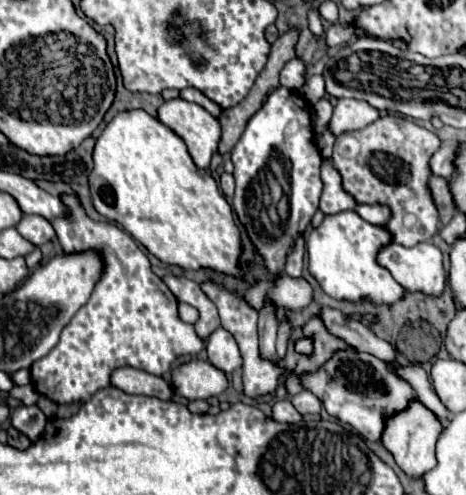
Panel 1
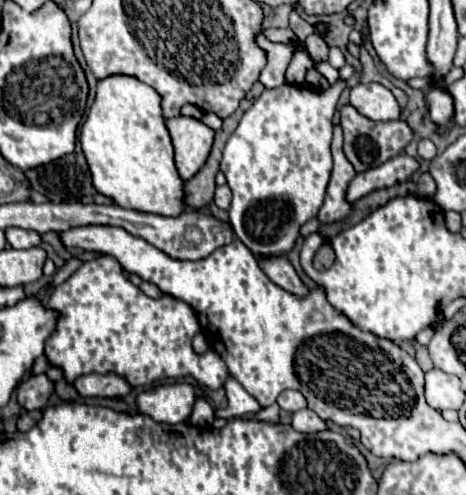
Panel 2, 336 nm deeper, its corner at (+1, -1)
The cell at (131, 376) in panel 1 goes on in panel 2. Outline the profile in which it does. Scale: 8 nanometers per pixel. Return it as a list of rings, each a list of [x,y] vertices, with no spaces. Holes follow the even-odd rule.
[[[86,374],[74,380],[74,388],[80,396],[98,396],[98,398],[122,398],[132,388],[130,384],[116,374]]]

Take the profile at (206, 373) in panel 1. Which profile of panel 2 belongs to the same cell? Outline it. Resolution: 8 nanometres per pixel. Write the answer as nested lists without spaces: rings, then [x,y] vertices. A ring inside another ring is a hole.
[[[162,384],[138,394],[136,412],[160,424],[178,424],[190,418],[194,394],[198,396],[200,392],[190,384]]]

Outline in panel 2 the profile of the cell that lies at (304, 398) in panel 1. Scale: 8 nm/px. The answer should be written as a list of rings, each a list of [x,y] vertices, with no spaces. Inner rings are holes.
[[[284,390],[278,396],[278,406],[286,412],[298,412],[298,410],[306,408],[306,398],[298,390]]]

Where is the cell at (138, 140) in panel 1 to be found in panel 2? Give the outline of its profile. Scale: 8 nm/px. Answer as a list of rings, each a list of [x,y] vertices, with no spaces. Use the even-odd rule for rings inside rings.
[[[112,74],[106,76],[104,80],[98,80],[94,104],[80,130],[80,144],[92,172],[94,188],[100,194],[110,196],[122,208],[146,210],[152,214],[178,214],[178,210],[184,210],[182,206],[184,182],[178,178],[174,166],[174,148],[162,118],[160,102],[162,102],[160,94],[152,86],[140,82],[134,76]]]

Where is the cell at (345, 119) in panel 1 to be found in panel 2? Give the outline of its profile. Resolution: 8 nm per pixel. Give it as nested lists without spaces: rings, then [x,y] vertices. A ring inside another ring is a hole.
[[[358,84],[350,92],[350,104],[370,120],[398,120],[400,106],[394,94],[382,84]]]

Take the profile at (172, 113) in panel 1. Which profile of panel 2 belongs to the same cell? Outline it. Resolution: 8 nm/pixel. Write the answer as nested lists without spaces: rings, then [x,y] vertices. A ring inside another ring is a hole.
[[[188,116],[166,120],[166,128],[172,136],[178,174],[186,182],[204,166],[212,148],[214,130]]]

